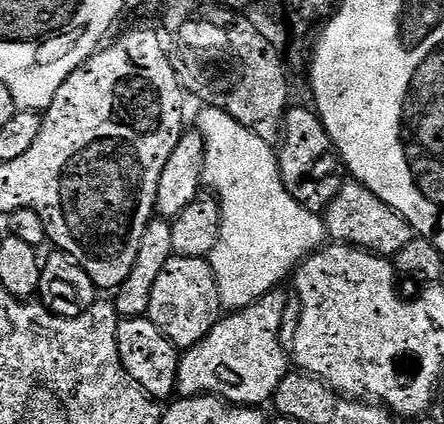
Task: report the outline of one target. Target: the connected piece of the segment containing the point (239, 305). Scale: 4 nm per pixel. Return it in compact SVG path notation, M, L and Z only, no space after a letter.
M204 108L200 114L198 133L204 138L203 181L212 185L211 193L220 204L220 235L210 255L212 271L216 273L220 305L228 312L241 310L257 302L263 294L277 289L287 274L289 277L290 272L295 271L309 254L325 245L324 219L319 213L299 206L290 192L286 192L273 147L258 140L258 136L251 134L228 114L215 108Z

